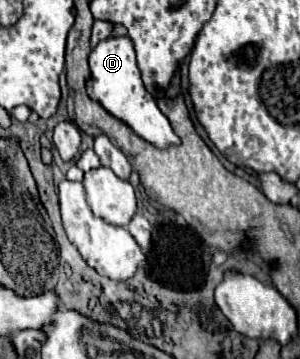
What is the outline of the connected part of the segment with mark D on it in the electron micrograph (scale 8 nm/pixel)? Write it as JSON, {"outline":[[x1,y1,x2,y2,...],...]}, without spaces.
{"outline":[[109,36,101,40,89,54,89,70,91,76,87,80,87,94,95,102,99,102,109,114,125,122,139,138,149,144,165,150,169,146,177,146,181,140,173,132,167,116,159,110,155,98,145,90,141,80,141,70,135,60,135,48,131,38,125,36]]}

